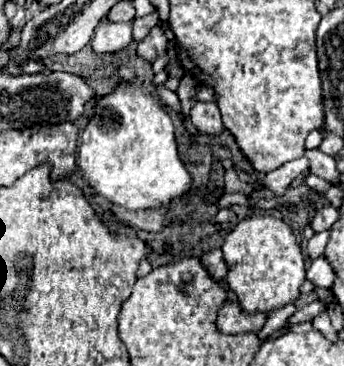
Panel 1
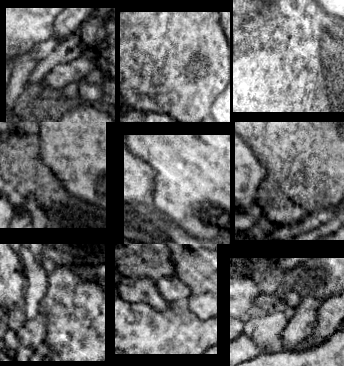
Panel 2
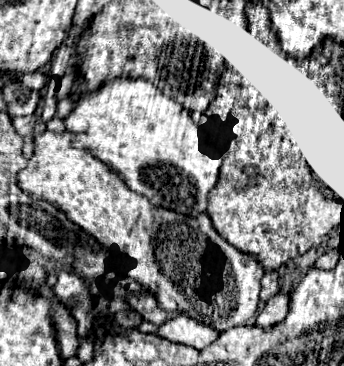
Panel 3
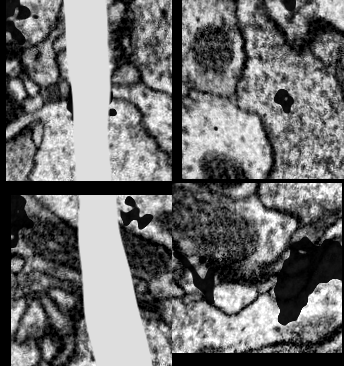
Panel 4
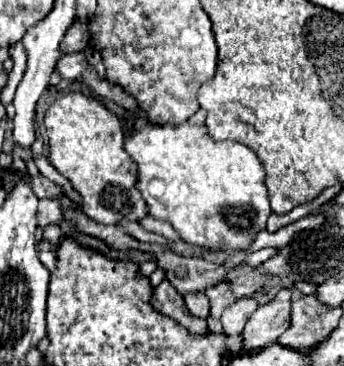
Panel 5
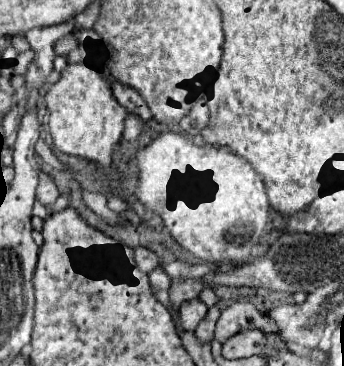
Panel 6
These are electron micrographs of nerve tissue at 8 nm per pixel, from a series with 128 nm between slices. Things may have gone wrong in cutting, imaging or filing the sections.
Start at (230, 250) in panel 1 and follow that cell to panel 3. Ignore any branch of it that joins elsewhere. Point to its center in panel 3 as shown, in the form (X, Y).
(188, 265)

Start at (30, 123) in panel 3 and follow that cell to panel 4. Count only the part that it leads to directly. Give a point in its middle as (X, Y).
(32, 106)

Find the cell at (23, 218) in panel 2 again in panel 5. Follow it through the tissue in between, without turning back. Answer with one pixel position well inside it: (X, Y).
(52, 233)

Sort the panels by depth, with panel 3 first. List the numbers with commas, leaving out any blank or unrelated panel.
3, 4, 2, 5, 6, 1

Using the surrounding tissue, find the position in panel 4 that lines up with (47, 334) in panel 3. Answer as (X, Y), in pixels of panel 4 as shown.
(43, 336)

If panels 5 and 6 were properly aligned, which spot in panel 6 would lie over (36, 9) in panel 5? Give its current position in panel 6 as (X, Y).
(47, 1)

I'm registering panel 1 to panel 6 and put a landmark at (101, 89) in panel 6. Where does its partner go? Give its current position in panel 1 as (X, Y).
(242, 278)

